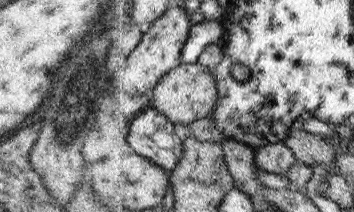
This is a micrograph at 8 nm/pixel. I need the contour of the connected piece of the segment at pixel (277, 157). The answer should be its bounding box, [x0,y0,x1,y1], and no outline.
[256,143,298,177]

